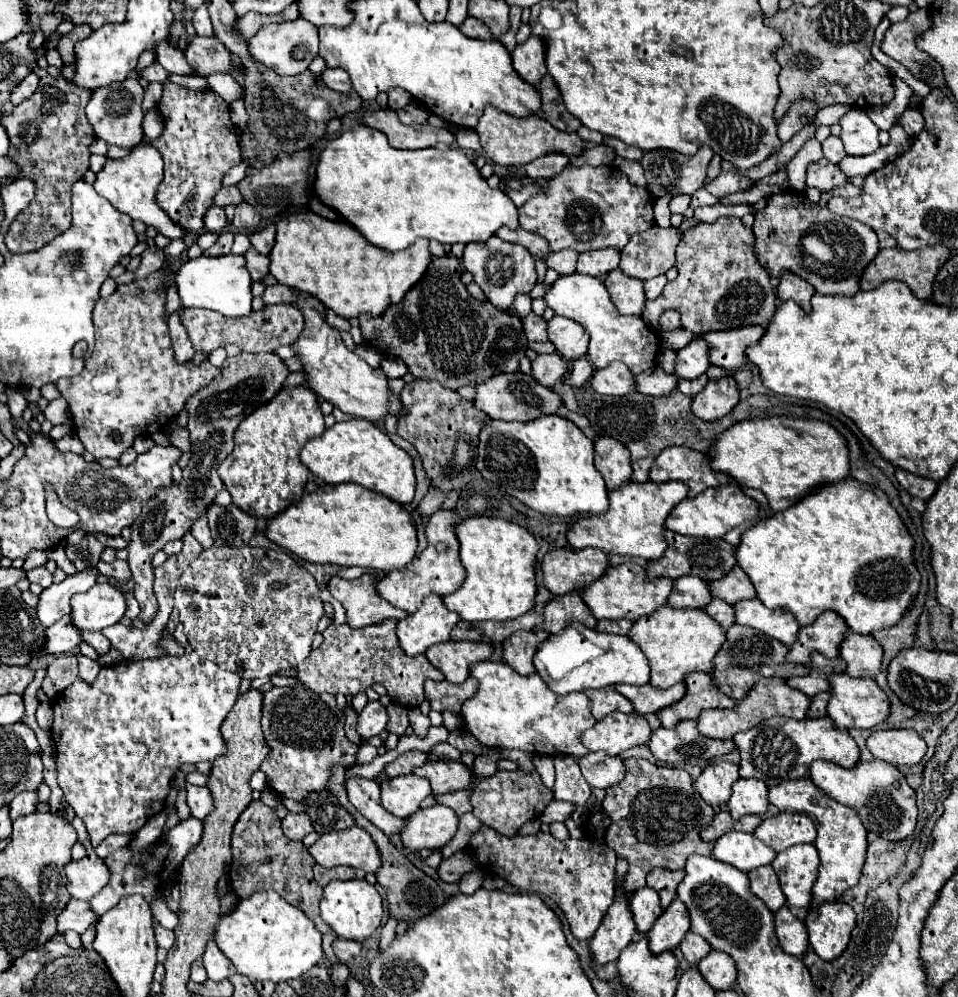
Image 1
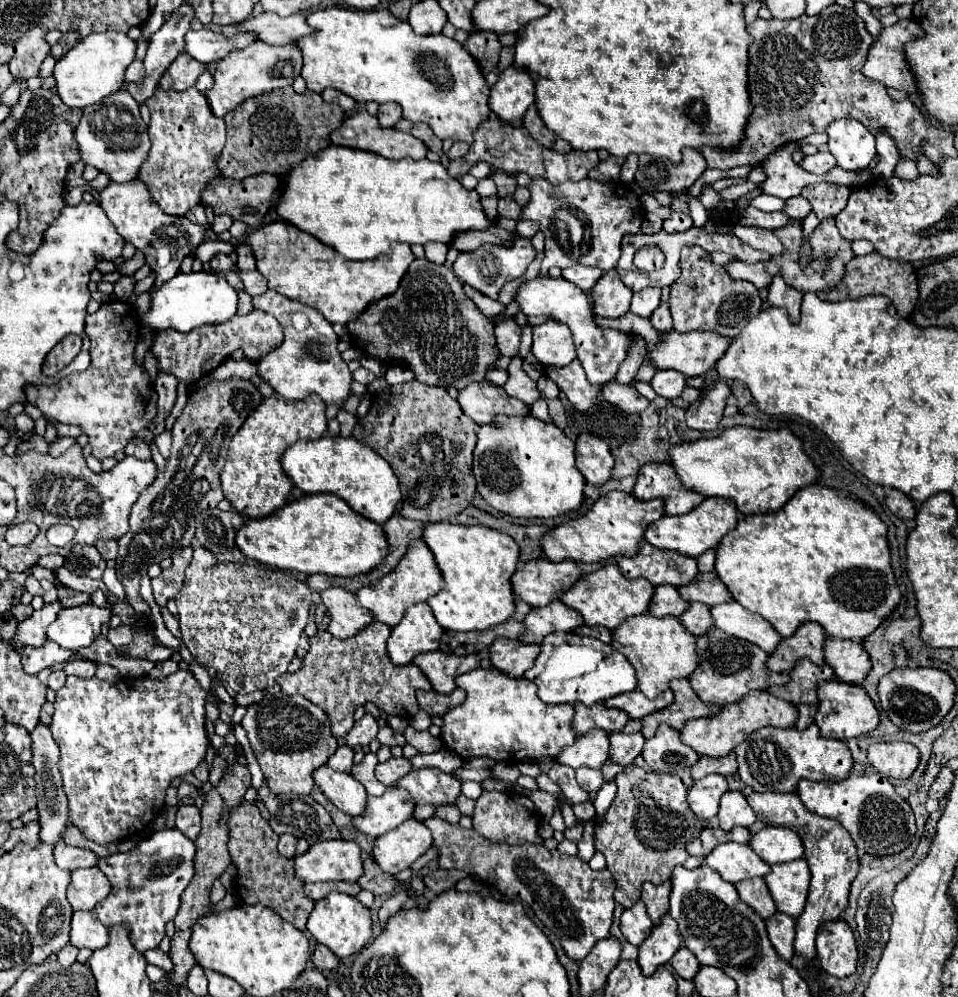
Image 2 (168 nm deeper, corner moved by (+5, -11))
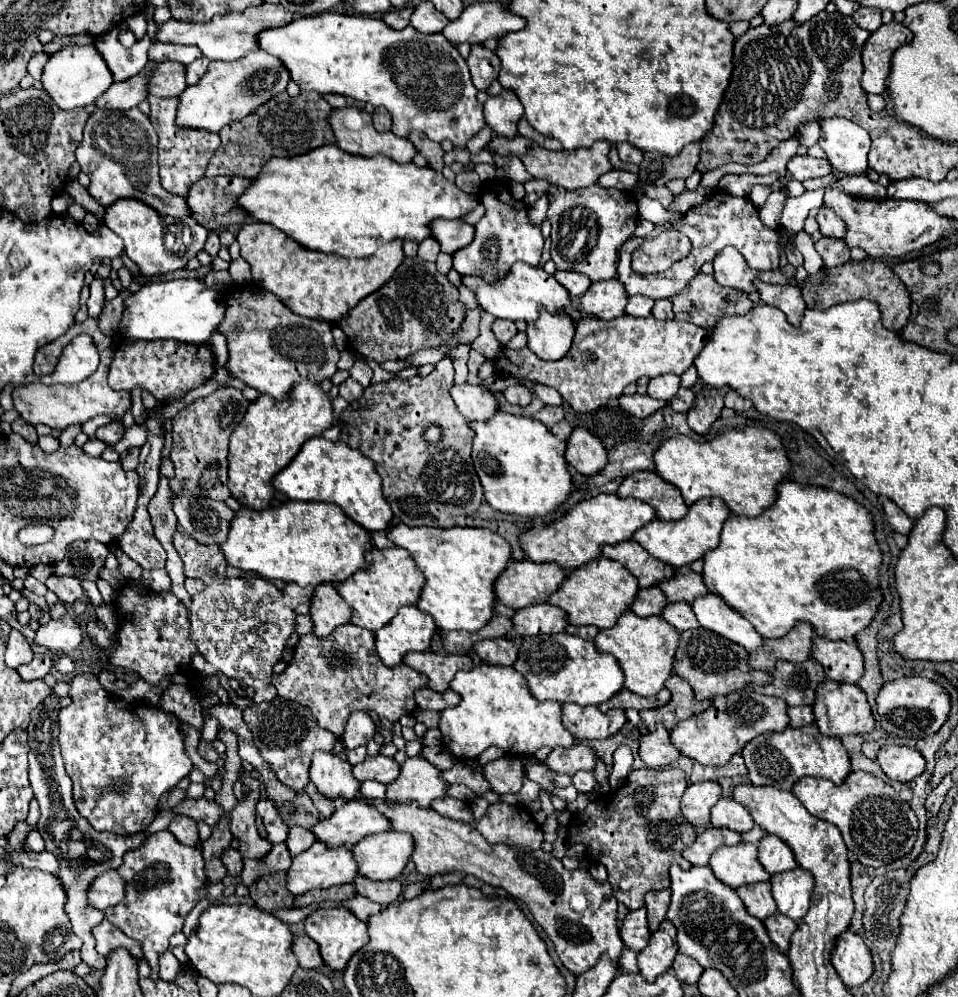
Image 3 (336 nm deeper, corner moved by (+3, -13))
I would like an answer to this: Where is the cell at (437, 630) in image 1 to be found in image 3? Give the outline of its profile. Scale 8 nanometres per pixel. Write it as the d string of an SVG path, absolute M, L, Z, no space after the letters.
M403 606L397 616L375 632L377 654L385 666L397 666L407 652L425 652L435 634L435 622L417 606Z

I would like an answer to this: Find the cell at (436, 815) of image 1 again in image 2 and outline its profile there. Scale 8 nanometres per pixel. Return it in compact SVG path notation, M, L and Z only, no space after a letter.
M409 818L395 830L379 836L373 844L371 858L387 874L397 874L409 868L433 844L433 838L423 822Z

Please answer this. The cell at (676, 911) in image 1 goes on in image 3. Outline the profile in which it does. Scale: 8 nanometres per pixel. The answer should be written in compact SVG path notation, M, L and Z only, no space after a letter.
M663 920L657 932L651 934L649 944L639 952L639 972L647 980L655 980L659 974L667 972L677 954L675 926L669 920Z

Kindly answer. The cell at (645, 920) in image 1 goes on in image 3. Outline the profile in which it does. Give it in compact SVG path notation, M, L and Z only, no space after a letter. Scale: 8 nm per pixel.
M639 908L639 910L633 910L625 916L623 920L623 926L621 926L621 938L623 938L623 944L635 952L643 950L649 942L649 936L651 936L651 930L647 926L647 918L645 918L645 908Z

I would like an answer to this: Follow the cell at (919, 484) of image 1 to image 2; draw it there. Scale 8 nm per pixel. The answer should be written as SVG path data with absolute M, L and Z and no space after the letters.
M891 490L885 498L885 504L887 508L897 516L897 518L913 518L915 516L915 508L911 504L911 500L901 494L899 490Z

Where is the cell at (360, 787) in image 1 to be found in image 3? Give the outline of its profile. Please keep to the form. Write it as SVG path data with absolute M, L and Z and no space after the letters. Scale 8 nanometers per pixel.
M315 752L311 764L311 782L329 800L351 802L359 796L359 786L351 774L351 764L329 752Z

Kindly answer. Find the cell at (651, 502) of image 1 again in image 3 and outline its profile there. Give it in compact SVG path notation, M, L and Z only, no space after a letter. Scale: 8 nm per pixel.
M597 494L595 498L583 500L573 506L563 518L543 526L531 528L519 536L521 548L533 562L555 562L563 568L579 568L597 560L601 556L601 546L605 544L619 544L631 540L631 536L645 526L649 520L655 518L651 504L631 498L619 498L617 494Z

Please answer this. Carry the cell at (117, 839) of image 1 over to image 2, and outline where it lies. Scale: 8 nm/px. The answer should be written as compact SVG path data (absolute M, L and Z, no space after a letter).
M57 844L53 850L53 858L57 862L59 868L63 870L77 870L77 868L91 868L97 864L97 856L91 850L83 850L83 848L75 848L75 846L67 846L67 844Z

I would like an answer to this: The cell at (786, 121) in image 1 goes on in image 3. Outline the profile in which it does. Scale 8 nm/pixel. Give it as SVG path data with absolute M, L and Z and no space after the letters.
M727 174L719 180L719 188L729 192L731 196L749 196L755 184L773 184L777 180L775 174L769 176L753 176L753 174Z

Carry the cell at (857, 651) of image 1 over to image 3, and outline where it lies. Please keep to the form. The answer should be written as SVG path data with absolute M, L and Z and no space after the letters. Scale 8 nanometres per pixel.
M815 636L811 658L823 664L829 680L857 684L859 678L863 676L865 660L855 642L829 640L823 636Z

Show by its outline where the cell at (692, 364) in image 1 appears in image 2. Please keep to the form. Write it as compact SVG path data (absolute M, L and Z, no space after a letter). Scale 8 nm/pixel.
M659 370L649 384L657 392L657 396L673 400L683 392L685 382L687 382L687 378L683 374L679 374L677 370Z

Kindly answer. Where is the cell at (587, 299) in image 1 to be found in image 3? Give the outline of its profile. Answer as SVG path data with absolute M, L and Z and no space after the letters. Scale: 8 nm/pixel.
M517 262L513 264L511 272L493 284L487 284L479 278L473 276L465 276L463 284L469 286L475 294L477 294L477 302L481 304L481 308L497 318L507 318L507 320L525 320L525 322L535 322L535 318L539 316L539 306L547 308L549 312L567 312L571 308L571 296L569 292L555 280L555 276L547 274L541 268L533 268L529 264Z

